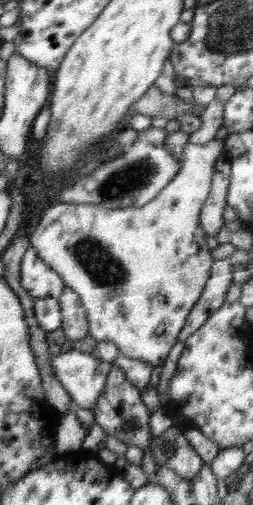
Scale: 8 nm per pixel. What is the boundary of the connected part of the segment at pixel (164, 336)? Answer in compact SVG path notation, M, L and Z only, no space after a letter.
M213 140L210 143L206 143L206 145L192 145L192 143L188 142L184 147L181 171L152 201L148 201L148 204L134 208L105 209L103 206L93 204L58 203L43 212L37 228L34 229L29 238L31 247L37 251L38 255L50 267L61 274L65 287L73 289L80 295L81 301L84 303L85 312L88 314L90 337L93 337L97 342L112 341L114 345L117 345L119 355L148 362L153 369L166 365L166 361L170 361L170 353L174 353L174 344L178 342L178 335L180 335L180 331L184 327L186 318L192 307L196 305L198 298L202 295L204 286L210 277L210 265L212 265L214 259L212 259L212 255L208 251L206 237L204 237L205 230L201 228L201 223L198 223L198 219L201 219L202 203L207 199L211 191L215 164L219 159L218 156L222 154L222 149L222 140Z

